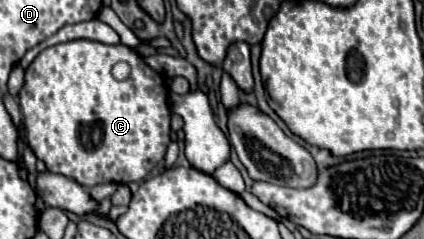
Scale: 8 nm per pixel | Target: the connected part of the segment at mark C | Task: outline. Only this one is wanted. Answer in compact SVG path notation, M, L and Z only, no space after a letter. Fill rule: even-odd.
M77 39L47 47L27 69L19 99L27 129L27 143L35 151L37 159L41 159L51 173L71 177L83 187L93 187L109 181L143 181L149 171L165 157L167 145L171 143L171 109L167 103L165 77L153 71L131 47L125 45L105 45L97 41ZM117 61L127 61L131 65L129 79L117 81L111 77L111 67Z

